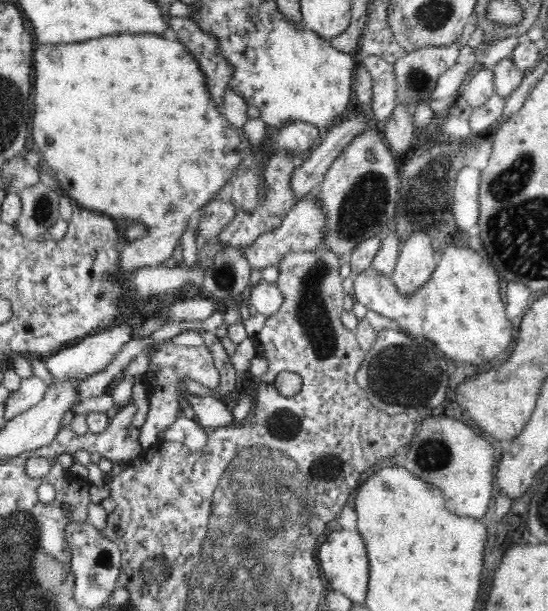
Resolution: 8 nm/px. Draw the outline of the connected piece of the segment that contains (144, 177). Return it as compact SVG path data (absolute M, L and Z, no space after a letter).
M157 32L145 33L114 33L105 36L89 38L85 41L74 41L71 44L38 44L34 43L33 50L33 112L31 113L31 134L37 154L43 166L57 180L59 188L70 200L79 206L93 211L105 213L119 219L130 219L147 225L149 232L129 244L119 247L119 260L116 271L112 274L114 284L131 284L135 272L141 268L159 268L173 256L173 251L181 244L183 229L197 217L203 206L217 194L226 191L230 176L238 169L248 156L255 156L259 148L251 147L247 138L240 129L229 128L222 110L216 108L214 102L206 92L205 77L202 76L197 61L186 50L186 47L172 35L158 34Z

